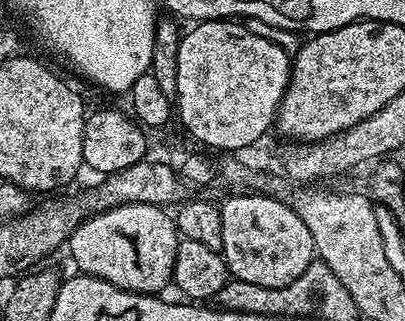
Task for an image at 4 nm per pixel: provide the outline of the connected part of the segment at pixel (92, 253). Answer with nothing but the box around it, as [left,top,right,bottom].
[68,203,179,295]

